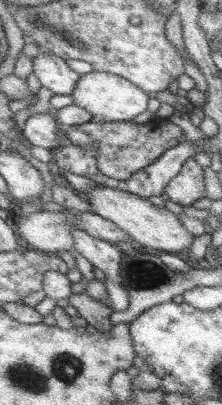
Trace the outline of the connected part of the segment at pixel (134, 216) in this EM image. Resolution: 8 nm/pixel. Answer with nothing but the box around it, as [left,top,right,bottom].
[84,184,194,255]

